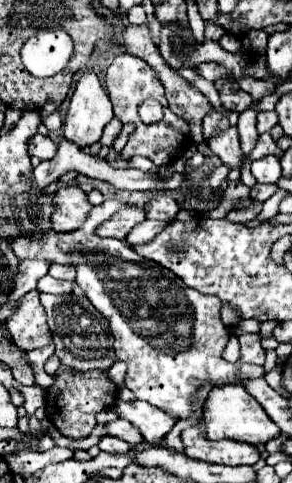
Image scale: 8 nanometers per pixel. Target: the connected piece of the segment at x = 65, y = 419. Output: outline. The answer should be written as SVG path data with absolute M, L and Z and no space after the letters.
M59 367L55 383L47 387L45 415L59 429L61 435L71 439L83 439L97 425L95 415L113 407L117 399L117 385L109 379L107 371L69 371L69 367Z

